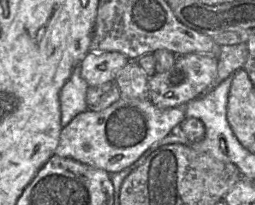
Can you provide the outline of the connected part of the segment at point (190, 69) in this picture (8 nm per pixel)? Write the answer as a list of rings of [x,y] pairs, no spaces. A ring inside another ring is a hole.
[[[189,53],[176,56],[173,67],[148,79],[149,99],[158,108],[168,109],[187,104],[205,92],[216,77],[218,57]]]

